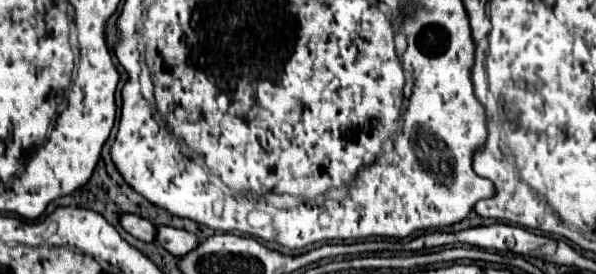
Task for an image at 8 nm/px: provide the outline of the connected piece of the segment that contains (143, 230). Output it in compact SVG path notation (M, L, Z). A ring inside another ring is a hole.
M120 214L120 224L122 228L132 234L134 238L138 240L144 240L144 242L154 242L154 230L156 226L136 214Z

